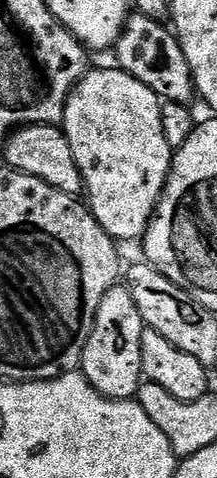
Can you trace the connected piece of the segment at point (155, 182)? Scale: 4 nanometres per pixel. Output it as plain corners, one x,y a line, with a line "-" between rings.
89,69
88,73
70,92
64,109
62,129
74,152
78,172
84,177
83,193
88,194
86,205
99,224
117,243
143,239
156,213
156,203
160,201
164,186
168,183
168,173
172,167
173,150
166,144
162,132
162,100
142,80
134,80
125,70

